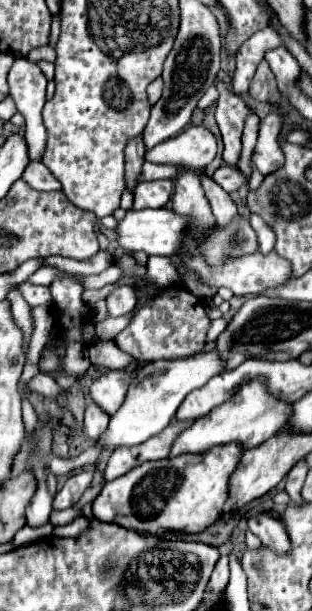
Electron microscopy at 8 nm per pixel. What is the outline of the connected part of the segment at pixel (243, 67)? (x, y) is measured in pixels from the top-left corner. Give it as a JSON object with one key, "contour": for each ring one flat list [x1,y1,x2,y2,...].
{"contour":[[263,28,261,32,255,32,245,46,239,48,236,59,236,70,232,76,232,91,235,94,247,92,247,86,257,70,257,64,263,60,263,52,267,48,277,48,281,46,281,36,273,28]]}

